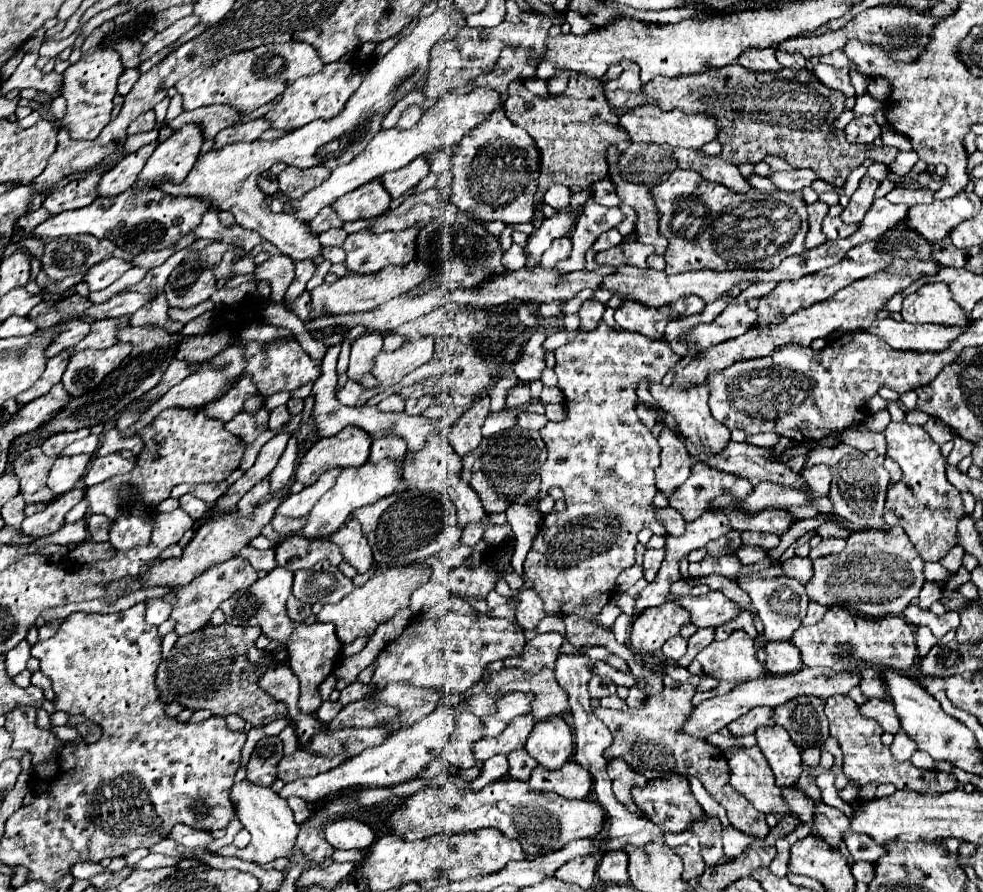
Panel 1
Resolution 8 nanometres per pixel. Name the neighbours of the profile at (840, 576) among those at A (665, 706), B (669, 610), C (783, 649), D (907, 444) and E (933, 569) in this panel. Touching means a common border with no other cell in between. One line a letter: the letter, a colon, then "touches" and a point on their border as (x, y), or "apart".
A: apart
B: apart
C: apart
D: touches (910, 540)
E: touches (923, 572)

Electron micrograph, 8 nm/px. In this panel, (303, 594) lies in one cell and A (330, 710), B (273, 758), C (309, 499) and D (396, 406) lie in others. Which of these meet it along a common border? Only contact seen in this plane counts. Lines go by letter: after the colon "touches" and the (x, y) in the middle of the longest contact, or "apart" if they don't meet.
A: apart
B: apart
C: apart
D: apart

